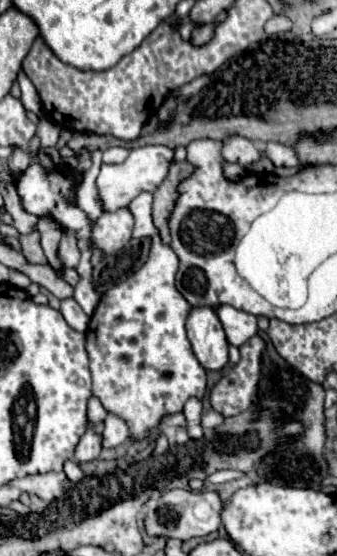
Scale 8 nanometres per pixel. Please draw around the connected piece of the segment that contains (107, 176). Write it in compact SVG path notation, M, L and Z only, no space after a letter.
M145 145L145 147L131 149L129 157L119 165L101 167L101 173L97 177L97 187L99 187L99 195L101 195L105 211L115 211L119 207L125 207L137 195L141 195L145 191L153 193L167 177L171 163L173 163L173 149L163 147L163 145Z

